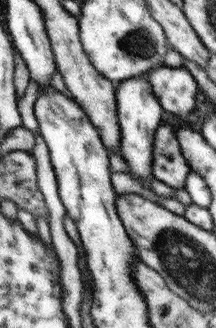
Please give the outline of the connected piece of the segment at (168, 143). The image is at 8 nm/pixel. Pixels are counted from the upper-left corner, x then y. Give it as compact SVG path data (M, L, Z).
M159 125L154 137L153 167L151 167L153 177L173 189L185 188L191 169L184 160L175 128Z

